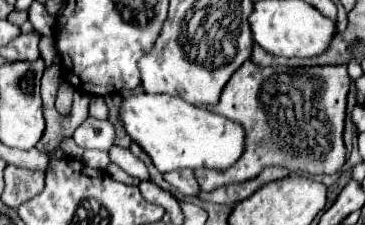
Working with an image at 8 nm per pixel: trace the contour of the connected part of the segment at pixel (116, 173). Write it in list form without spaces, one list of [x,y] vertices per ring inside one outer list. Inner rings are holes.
[[[111,163],[111,165],[107,167],[107,173],[109,173],[113,179],[123,181],[123,183],[127,183],[127,185],[139,185],[139,179],[135,179],[135,177],[127,175],[127,173],[125,173],[119,165],[115,165],[115,163]]]

